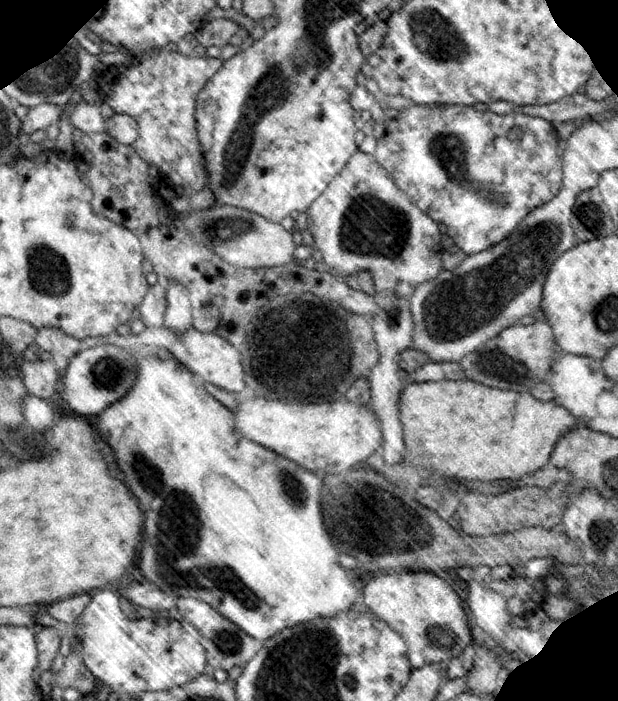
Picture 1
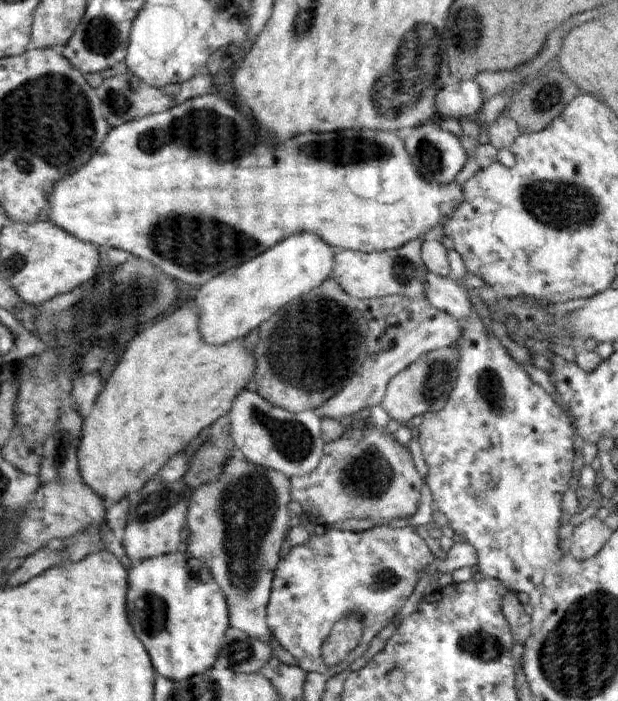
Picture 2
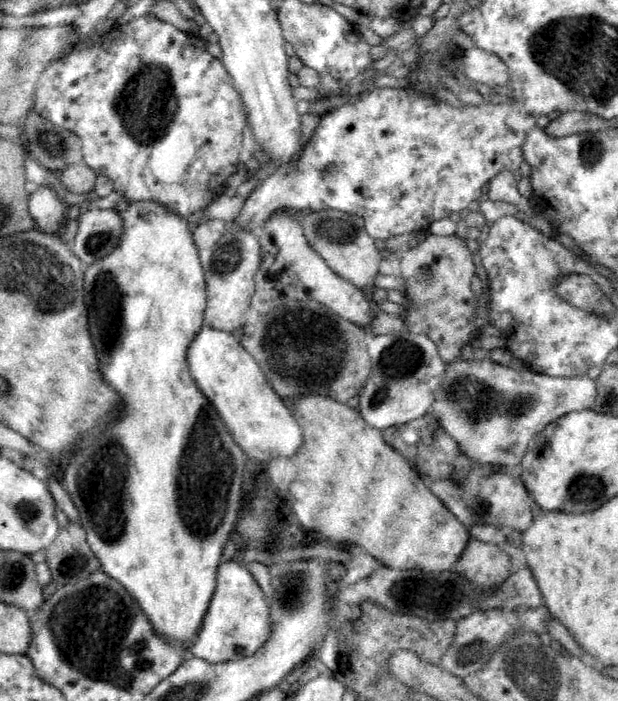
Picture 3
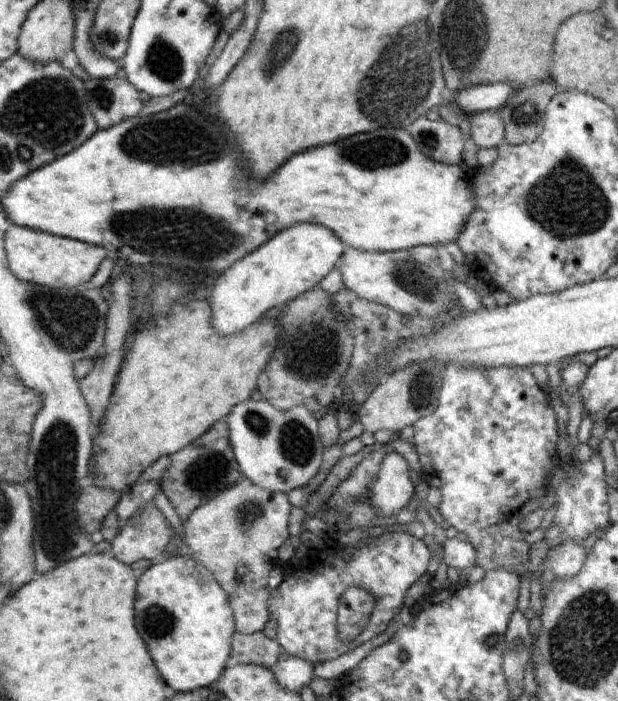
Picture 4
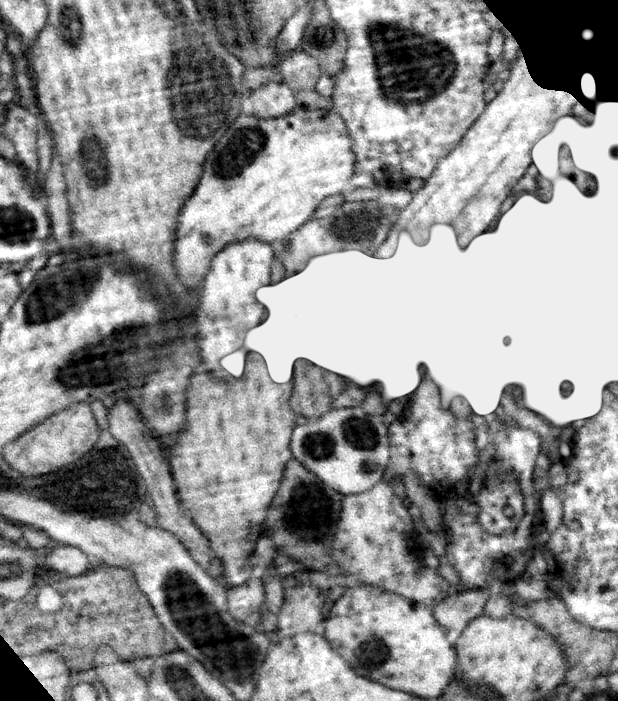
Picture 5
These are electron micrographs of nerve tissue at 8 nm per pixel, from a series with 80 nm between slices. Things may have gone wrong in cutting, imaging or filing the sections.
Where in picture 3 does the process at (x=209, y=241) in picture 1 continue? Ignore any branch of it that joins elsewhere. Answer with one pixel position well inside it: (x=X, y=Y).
(x=341, y=238)

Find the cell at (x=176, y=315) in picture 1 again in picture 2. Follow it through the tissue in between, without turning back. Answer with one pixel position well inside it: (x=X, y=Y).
(x=605, y=641)

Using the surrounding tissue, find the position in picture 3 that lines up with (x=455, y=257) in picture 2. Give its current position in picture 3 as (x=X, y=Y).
(x=206, y=211)

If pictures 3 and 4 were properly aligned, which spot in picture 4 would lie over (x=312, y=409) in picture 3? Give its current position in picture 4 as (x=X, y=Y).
(x=250, y=350)

